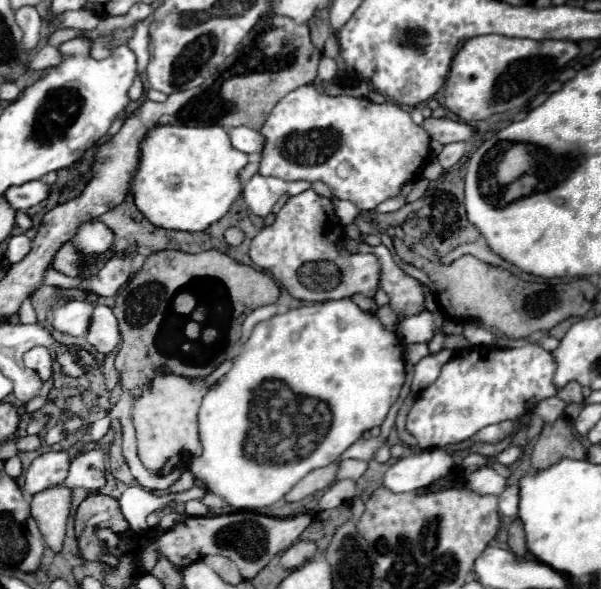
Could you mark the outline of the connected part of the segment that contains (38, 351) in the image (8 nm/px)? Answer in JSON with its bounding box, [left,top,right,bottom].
[23,348,53,382]

